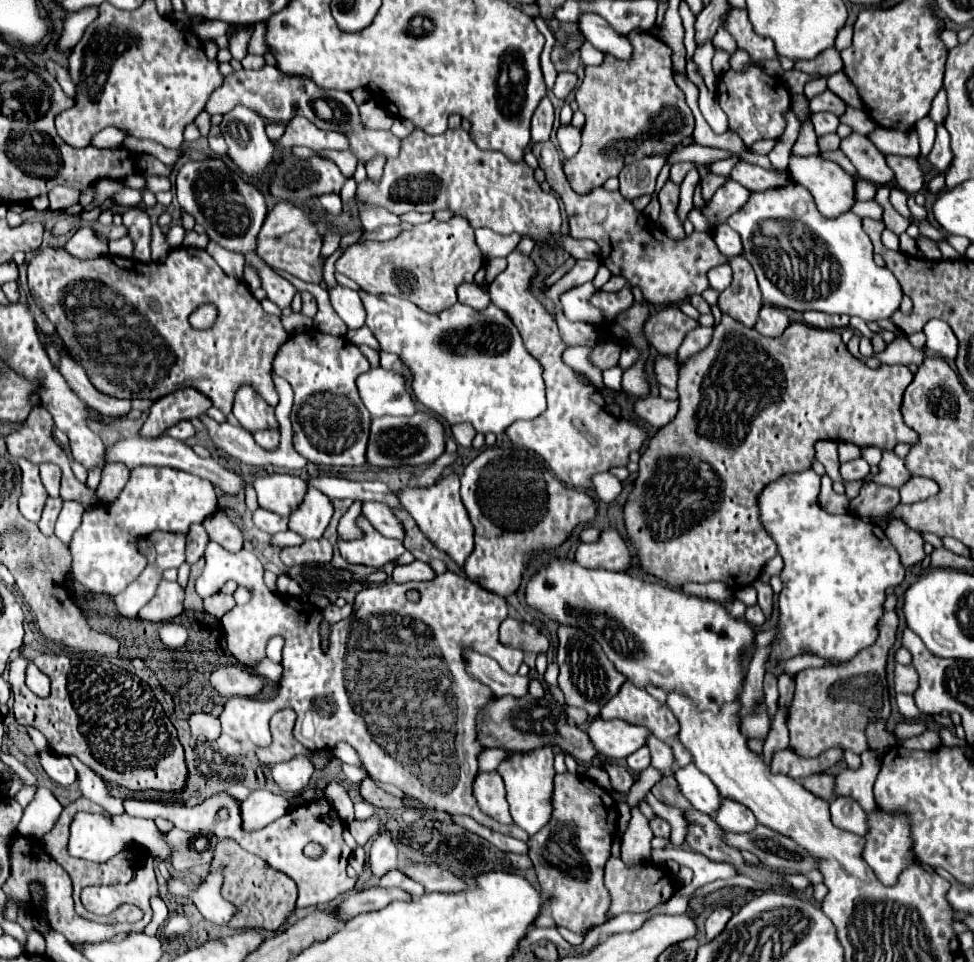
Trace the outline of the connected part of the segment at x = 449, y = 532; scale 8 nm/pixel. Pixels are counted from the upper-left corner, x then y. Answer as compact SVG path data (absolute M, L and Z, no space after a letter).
M456 473L438 479L430 487L406 487L398 491L402 507L412 515L420 531L442 551L446 551L458 565L464 565L466 557L474 549L474 527L468 519L466 507L460 499L460 477Z

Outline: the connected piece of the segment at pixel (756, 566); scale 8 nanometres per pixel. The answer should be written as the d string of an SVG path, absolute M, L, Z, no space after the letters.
M722 315L720 325L714 327L712 343L700 351L698 355L686 359L680 369L678 379L678 393L680 393L680 409L672 423L664 425L648 443L644 449L640 461L638 461L638 477L634 481L634 489L628 495L624 503L624 525L628 539L638 555L636 567L642 569L642 573L654 575L658 579L664 577L664 581L672 587L682 587L686 583L708 583L708 581L724 581L732 591L738 591L746 585L752 585L760 577L762 565L776 555L776 543L766 533L762 523L758 521L758 507L756 507L756 495L764 485L778 479L780 475L788 471L802 471L808 469L814 459L814 443L818 439L832 439L832 441L850 441L858 447L878 447L882 451L892 451L898 443L916 445L920 441L918 433L908 427L902 419L902 397L906 387L912 381L912 371L908 365L880 365L876 369L864 365L854 357L844 341L840 339L840 333L834 329L816 329L806 323L790 323L790 327L782 333L782 337L764 337L756 329L750 329L742 325L740 321L734 321L730 315Z

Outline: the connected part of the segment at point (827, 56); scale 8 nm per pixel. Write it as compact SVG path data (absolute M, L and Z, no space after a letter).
M830 47L830 49L822 51L816 59L798 59L798 61L794 61L794 69L804 71L804 73L820 73L820 75L828 77L834 71L842 69L842 59L840 59L840 53L834 47Z

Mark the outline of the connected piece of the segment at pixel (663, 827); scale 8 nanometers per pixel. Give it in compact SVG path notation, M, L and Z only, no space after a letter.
M656 817L656 819L652 819L650 821L650 827L652 827L652 833L654 833L654 837L668 837L670 835L670 825L664 821L664 819L660 819L660 817Z

